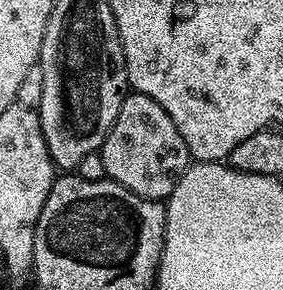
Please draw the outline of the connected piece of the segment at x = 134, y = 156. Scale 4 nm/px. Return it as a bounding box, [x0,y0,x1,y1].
[99,91,188,202]

